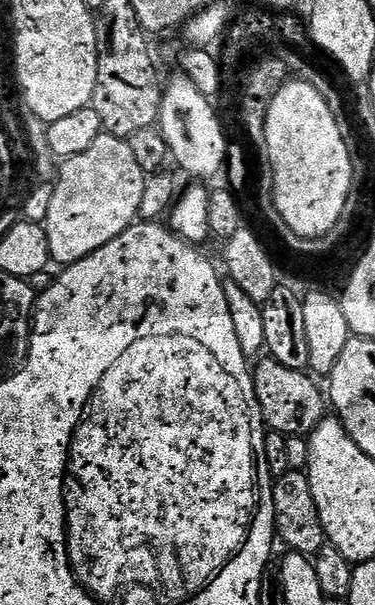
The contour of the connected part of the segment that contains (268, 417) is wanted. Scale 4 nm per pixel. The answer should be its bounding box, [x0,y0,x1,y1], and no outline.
[251,356,327,436]

